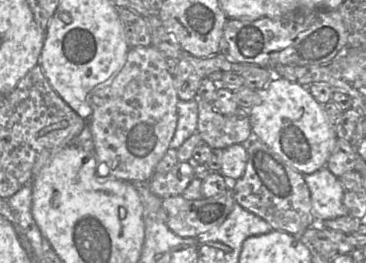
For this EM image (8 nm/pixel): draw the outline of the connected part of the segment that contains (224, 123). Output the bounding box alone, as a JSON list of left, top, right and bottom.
[197,100,252,149]

